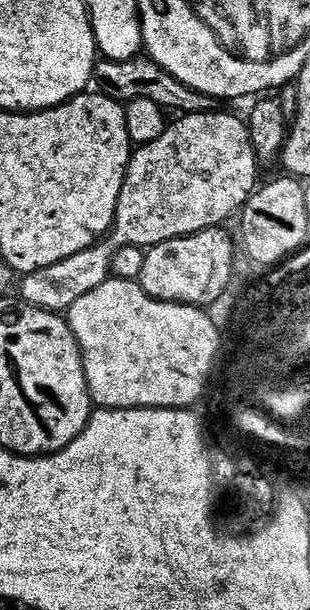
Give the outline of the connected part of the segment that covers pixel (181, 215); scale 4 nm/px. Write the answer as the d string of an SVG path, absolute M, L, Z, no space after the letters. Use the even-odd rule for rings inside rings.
M218 110L215 112L204 112L203 114L191 114L186 116L184 114L178 115L177 120L170 123L163 130L163 134L159 134L159 138L155 138L155 142L150 144L142 144L134 151L133 157L129 159L129 165L127 166L127 174L125 175L125 181L123 182L123 190L119 194L119 202L117 203L117 213L113 219L113 226L108 233L106 242L98 242L93 247L83 250L79 254L75 254L71 258L67 258L63 262L59 262L55 266L50 268L44 268L43 270L35 270L34 272L24 273L19 280L19 288L21 284L21 293L19 293L20 299L26 304L30 304L32 308L41 308L44 312L55 312L58 314L68 313L71 306L75 306L75 302L79 302L79 298L83 298L83 294L91 294L91 290L95 290L99 286L103 286L105 280L110 279L111 276L111 261L116 249L122 248L130 244L136 248L144 248L146 250L154 248L156 244L162 244L168 240L174 240L180 236L190 236L196 232L202 232L208 228L215 228L223 222L228 215L233 212L241 212L242 208L248 202L250 196L259 188L259 181L257 182L257 166L259 166L259 159L256 154L256 150L253 149L249 142L249 133L246 131L246 121L240 116L232 116L229 112L224 110Z

